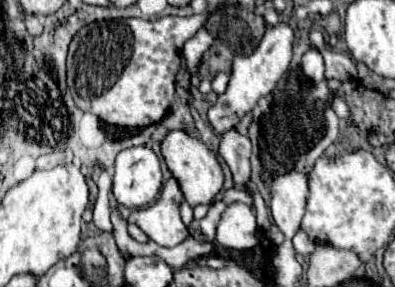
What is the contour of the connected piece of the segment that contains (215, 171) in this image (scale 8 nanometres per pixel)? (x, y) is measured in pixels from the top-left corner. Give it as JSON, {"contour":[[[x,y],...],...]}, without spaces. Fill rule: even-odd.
{"contour":[[[172,131],[172,133],[168,133],[164,137],[162,145],[160,145],[160,151],[162,151],[162,157],[166,161],[168,171],[178,181],[178,185],[180,185],[188,205],[192,209],[196,205],[212,205],[214,197],[218,195],[218,191],[222,189],[222,183],[224,183],[222,167],[218,163],[216,155],[198,137],[192,137],[186,131]]]}

